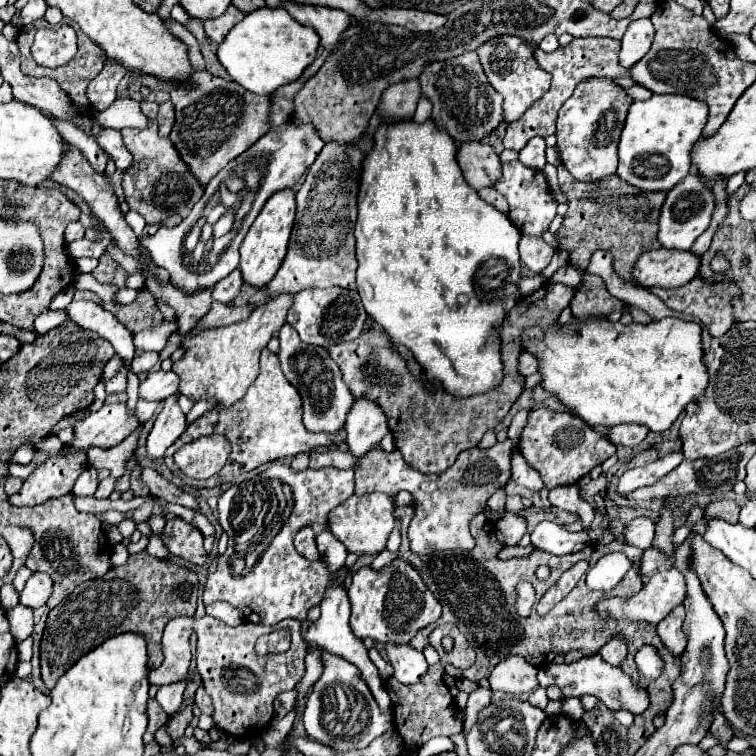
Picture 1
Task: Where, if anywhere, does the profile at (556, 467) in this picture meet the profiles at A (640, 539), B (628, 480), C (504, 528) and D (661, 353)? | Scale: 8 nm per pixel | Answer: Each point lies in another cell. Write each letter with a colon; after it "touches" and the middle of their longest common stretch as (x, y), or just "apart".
A: apart
B: apart
C: apart
D: touches (581, 418)

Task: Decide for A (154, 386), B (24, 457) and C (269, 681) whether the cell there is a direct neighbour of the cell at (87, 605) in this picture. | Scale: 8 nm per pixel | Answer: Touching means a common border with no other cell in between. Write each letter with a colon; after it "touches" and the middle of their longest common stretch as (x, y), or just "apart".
A: apart
B: apart
C: touches (182, 616)

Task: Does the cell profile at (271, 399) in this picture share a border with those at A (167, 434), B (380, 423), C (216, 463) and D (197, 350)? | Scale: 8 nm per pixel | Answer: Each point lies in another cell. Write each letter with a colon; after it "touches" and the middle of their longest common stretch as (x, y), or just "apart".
A: touches (175, 441)
B: touches (346, 434)
C: touches (194, 440)
D: touches (250, 383)

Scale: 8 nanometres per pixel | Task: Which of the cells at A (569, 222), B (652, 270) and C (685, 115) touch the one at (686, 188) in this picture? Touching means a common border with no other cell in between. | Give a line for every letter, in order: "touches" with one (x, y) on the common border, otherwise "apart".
A: touches (658, 219)
B: touches (674, 248)
C: touches (678, 182)

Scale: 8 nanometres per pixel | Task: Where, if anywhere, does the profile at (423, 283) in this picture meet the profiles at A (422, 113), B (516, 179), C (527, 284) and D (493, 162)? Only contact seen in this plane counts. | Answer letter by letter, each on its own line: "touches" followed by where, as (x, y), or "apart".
A: touches (421, 122)
B: touches (513, 224)
C: touches (518, 287)
D: touches (461, 170)

